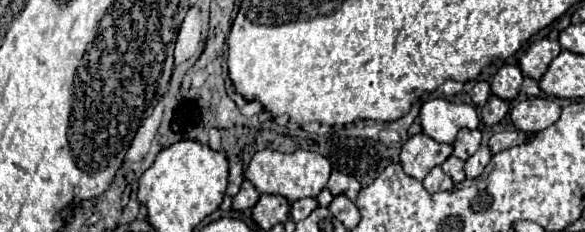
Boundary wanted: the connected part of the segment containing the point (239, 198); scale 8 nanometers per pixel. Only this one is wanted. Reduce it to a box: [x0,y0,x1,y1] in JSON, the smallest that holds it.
[233,180,259,210]

